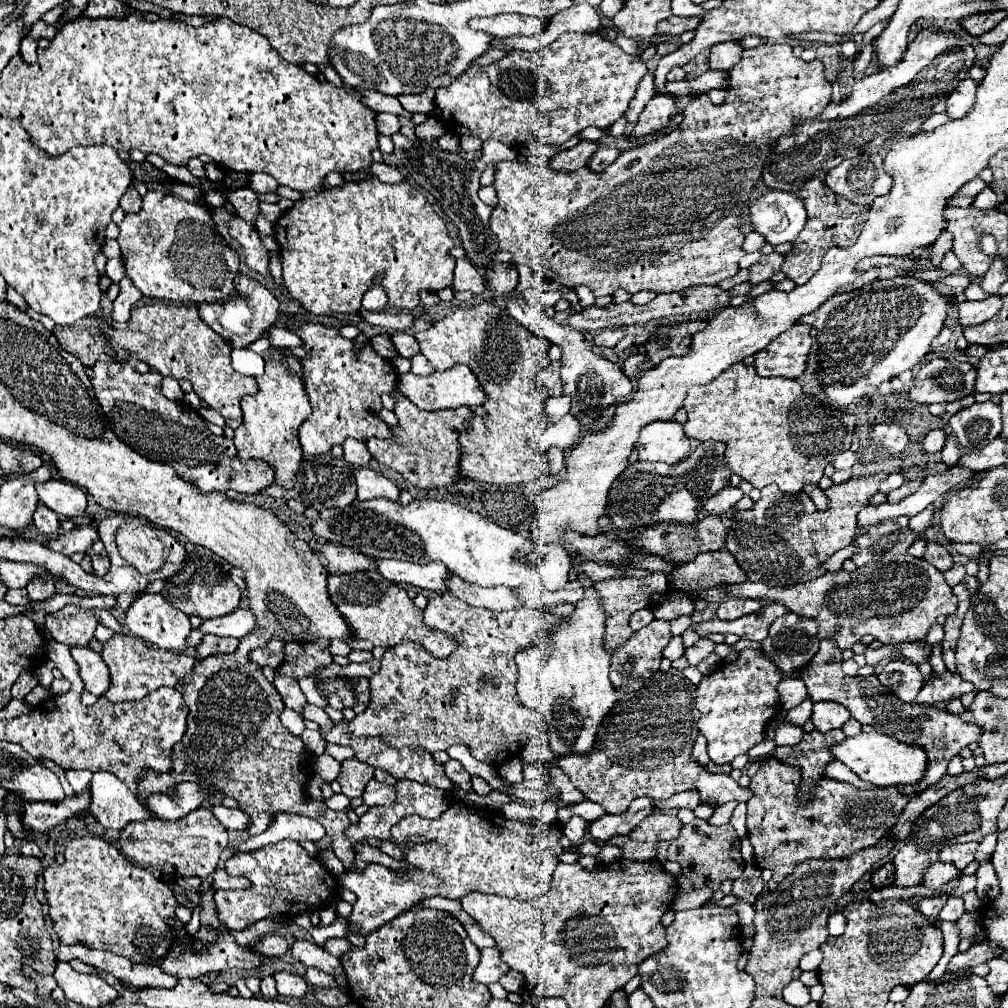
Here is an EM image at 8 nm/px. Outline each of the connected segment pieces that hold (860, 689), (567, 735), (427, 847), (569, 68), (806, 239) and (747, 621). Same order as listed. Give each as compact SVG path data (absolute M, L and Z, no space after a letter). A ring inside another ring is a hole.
M823 640L819 652L813 656L811 664L807 664L807 668L803 668L803 672L799 672L799 678L805 682L809 698L811 700L833 700L843 704L845 708L849 708L851 716L861 722L861 724L869 724L875 730L889 734L901 742L907 744L917 744L923 746L927 750L929 756L929 766L927 766L927 774L925 778L917 784L917 792L929 788L931 784L935 784L945 772L947 772L947 764L949 760L961 752L961 748L965 748L971 742L977 742L983 728L979 728L973 722L965 722L961 716L957 714L949 714L945 710L939 708L931 708L931 706L921 706L921 704L905 704L899 698L895 698L887 688L885 688L877 678L851 678L845 676L842 670L842 650L839 650L833 642Z
M581 578L581 584L585 586L585 598L577 602L569 622L563 622L553 634L553 644L547 646L543 640L539 640L515 656L519 666L519 700L523 706L537 710L549 724L553 762L567 754L587 756L587 752L593 748L599 724L617 702L617 692L609 682L611 656L601 644L605 632L605 614L599 606L599 596L593 588L593 582Z
M451 802L447 812L435 820L425 820L421 816L405 816L399 824L391 828L393 844L403 850L403 860L411 868L393 870L381 864L369 864L367 868L355 872L345 872L339 880L341 886L349 888L357 894L357 902L353 904L353 912L347 918L349 920L349 932L359 930L361 934L369 934L371 930L387 924L393 920L399 912L409 910L417 902L433 896L443 898L455 898L461 900L469 892L483 892L483 894L499 894L509 896L515 900L531 900L549 890L551 874L559 866L559 856L563 854L563 846L559 844L559 838L563 836L559 824L549 826L531 826L527 822L509 820L501 816L499 812L491 810L479 810L473 806L467 806L463 802ZM411 836L421 836L427 842L411 844Z
M569 32L551 42L549 48L529 54L529 58L527 52L513 50L489 66L469 66L451 86L435 92L435 108L439 118L453 132L471 134L483 142L499 140L507 146L519 146L535 141L561 146L587 126L611 126L621 114L625 114L645 74L647 66L639 56L625 54L615 42L603 40L597 32Z
M819 178L809 180L799 190L799 196L803 198L805 208L807 208L807 224L795 240L795 250L787 256L787 262L783 262L783 266L781 266L781 270L787 274L787 278L791 278L795 284L803 284L805 276L809 276L815 272L815 269L819 269L822 258L829 248L851 246L859 238L859 232L861 232L863 224L867 222L867 212L869 212L869 206L859 206L859 204L851 204L845 198L837 198L833 192L827 190L827 186Z
M771 602L767 606L763 606L759 612L741 616L737 620L709 620L709 622L701 622L695 624L695 632L697 636L709 636L709 634L737 634L739 638L747 638L747 640L757 640L761 642L771 626L771 620L783 616L787 612L787 608L783 604Z

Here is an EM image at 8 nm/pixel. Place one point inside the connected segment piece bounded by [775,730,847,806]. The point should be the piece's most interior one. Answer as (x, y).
(813, 753)

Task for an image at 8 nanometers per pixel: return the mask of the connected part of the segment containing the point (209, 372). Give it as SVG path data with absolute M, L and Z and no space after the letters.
M145 304L137 306L131 312L129 322L121 328L121 332L109 332L111 340L125 348L127 352L139 356L139 360L147 362L153 370L163 376L171 376L175 380L189 380L193 390L199 394L203 402L207 402L213 410L217 410L229 428L239 428L243 424L241 400L243 396L255 394L257 380L247 378L231 368L231 348L223 344L223 338L217 332L211 332L207 324L197 314L197 306L171 306L171 304Z

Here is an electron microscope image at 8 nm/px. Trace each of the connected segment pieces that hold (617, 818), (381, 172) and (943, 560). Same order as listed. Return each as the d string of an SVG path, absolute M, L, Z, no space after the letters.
M643 798L643 800L633 800L631 802L631 808L627 812L621 812L621 814L605 814L597 820L591 822L589 826L589 834L595 838L595 840L601 840L601 842L607 842L611 836L617 836L617 834L627 834L631 830L637 828L637 824L647 818L649 814L653 814L653 800L651 798Z
M371 164L371 168L367 168L367 172L389 184L397 184L397 182L405 180L405 176L399 172L399 168L389 166L389 164Z
M927 542L927 552L923 554L923 558L935 566L939 572L947 572L953 568L953 558L951 554L937 542Z

